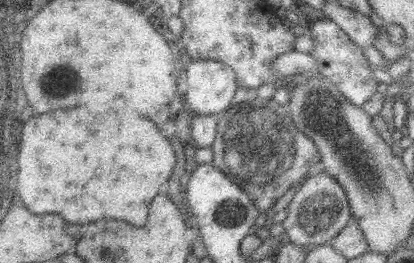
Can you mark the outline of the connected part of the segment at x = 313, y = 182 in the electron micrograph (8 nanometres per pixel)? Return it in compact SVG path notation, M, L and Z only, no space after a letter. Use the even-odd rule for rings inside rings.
M325 172L307 177L300 183L301 189L295 191L295 197L286 209L287 217L282 221L285 237L291 244L301 247L330 243L353 219L345 191L333 177Z

